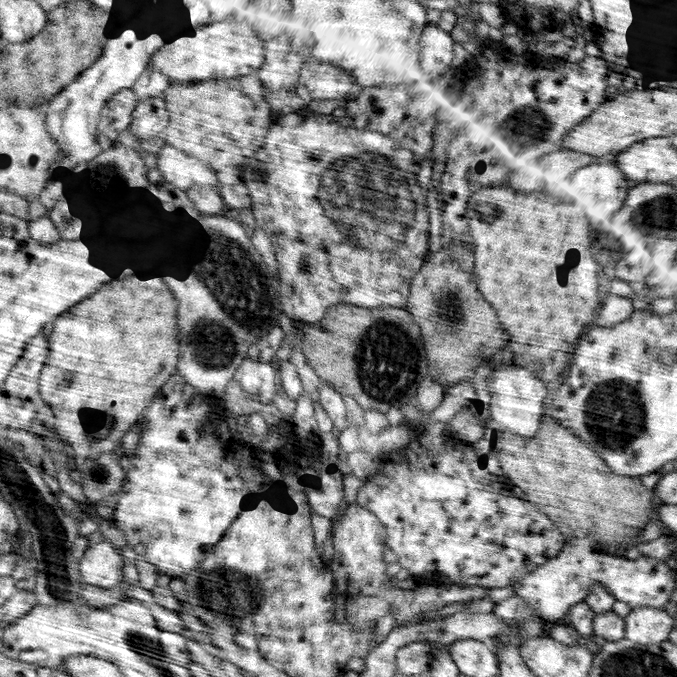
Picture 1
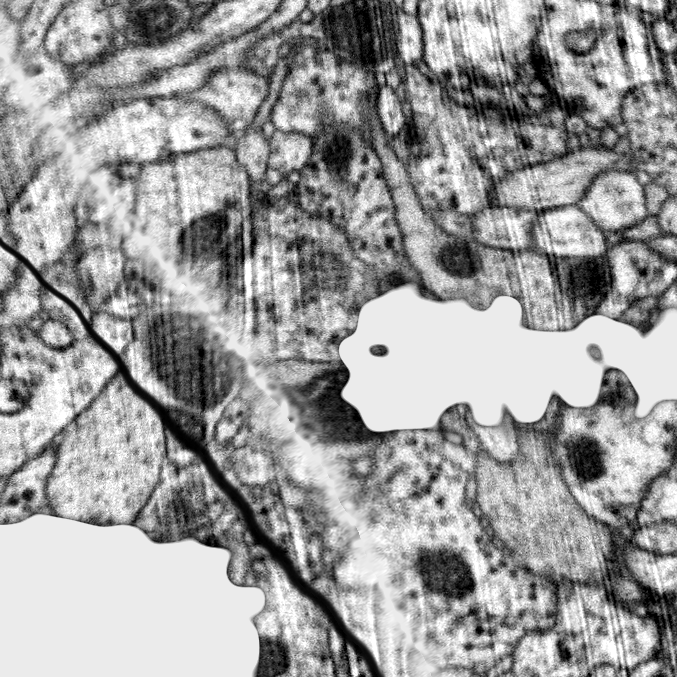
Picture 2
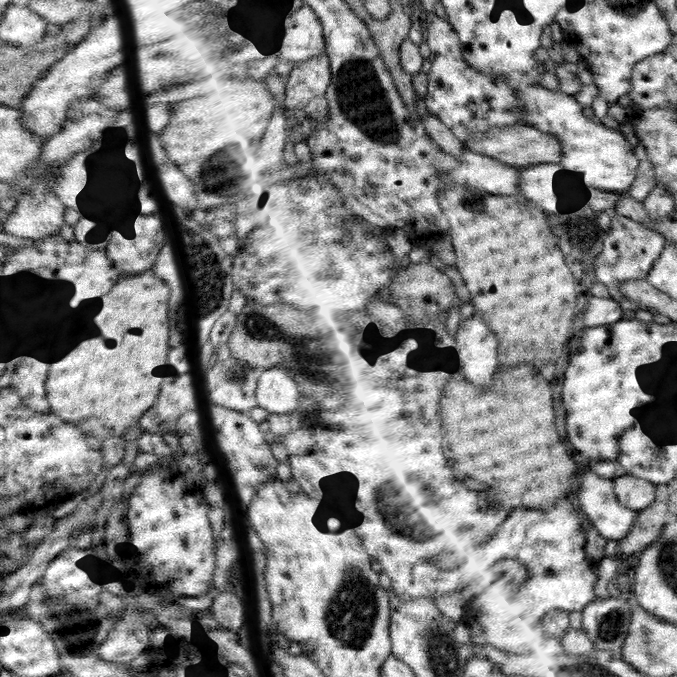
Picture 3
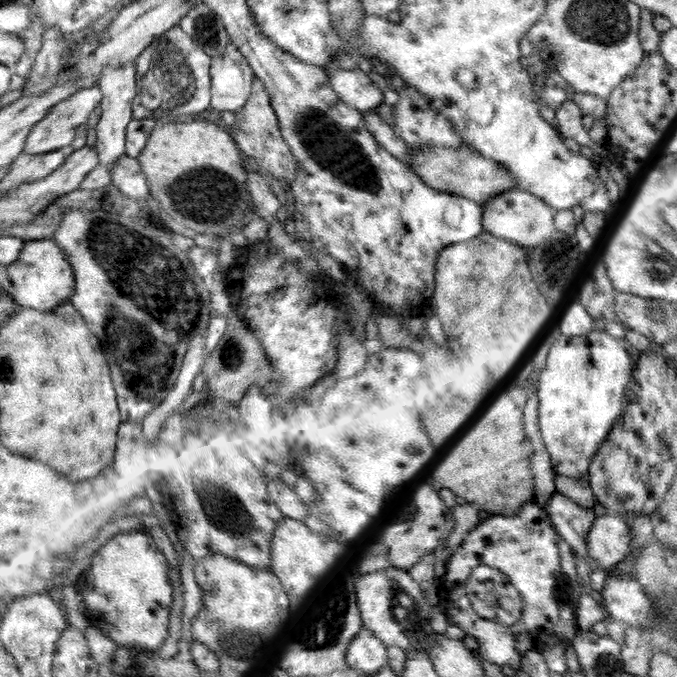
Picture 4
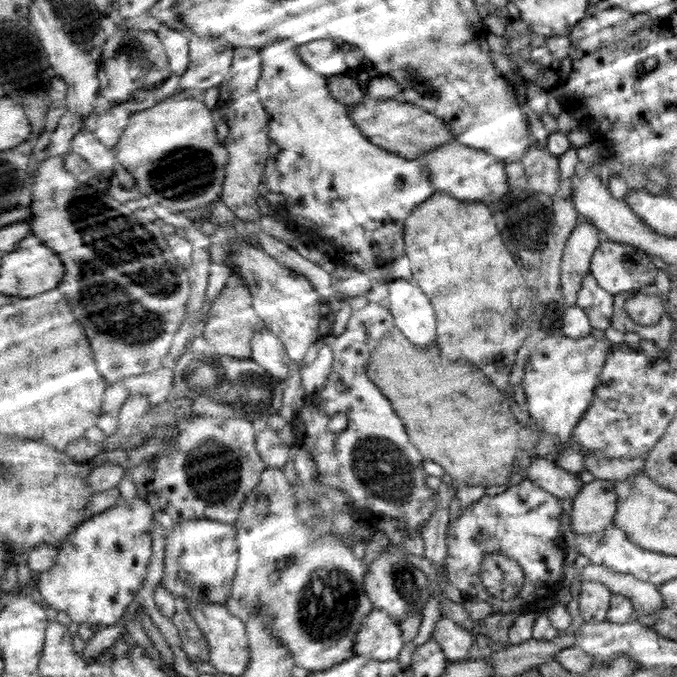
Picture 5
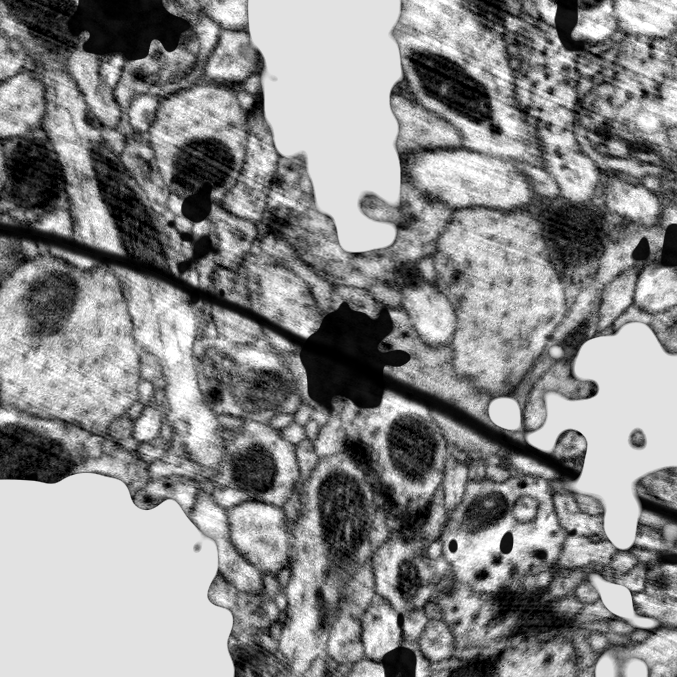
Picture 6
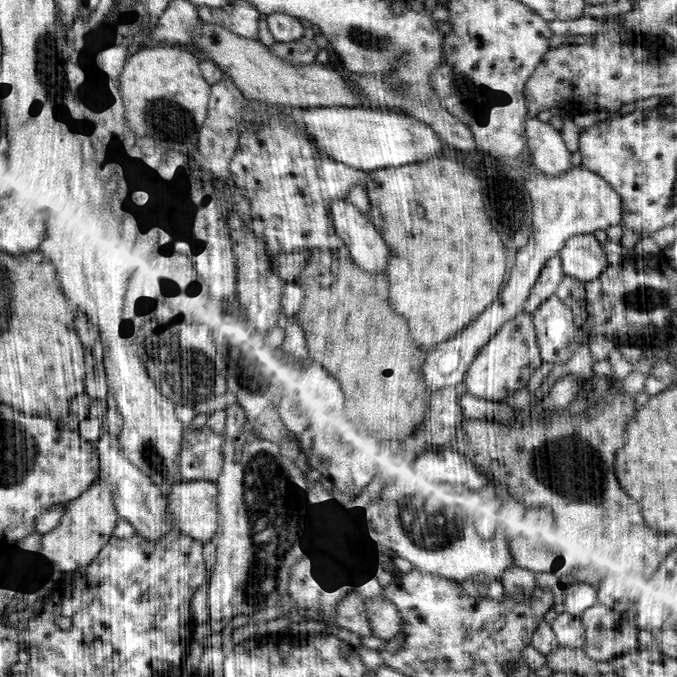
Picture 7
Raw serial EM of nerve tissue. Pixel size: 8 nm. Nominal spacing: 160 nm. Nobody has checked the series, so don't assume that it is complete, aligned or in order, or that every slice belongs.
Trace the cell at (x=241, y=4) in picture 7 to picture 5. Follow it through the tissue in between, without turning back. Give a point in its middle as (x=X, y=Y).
(x=249, y=144)

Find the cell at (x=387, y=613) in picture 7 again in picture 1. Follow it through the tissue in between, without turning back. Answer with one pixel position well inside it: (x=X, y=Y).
(x=562, y=667)

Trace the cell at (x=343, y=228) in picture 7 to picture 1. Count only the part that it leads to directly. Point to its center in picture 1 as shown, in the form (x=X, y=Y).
(x=518, y=400)

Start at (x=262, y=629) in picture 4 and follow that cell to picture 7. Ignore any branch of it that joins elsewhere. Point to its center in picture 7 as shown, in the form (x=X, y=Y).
(x=196, y=504)

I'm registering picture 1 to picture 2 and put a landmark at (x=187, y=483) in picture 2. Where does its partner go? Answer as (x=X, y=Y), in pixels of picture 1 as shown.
(x=196, y=401)

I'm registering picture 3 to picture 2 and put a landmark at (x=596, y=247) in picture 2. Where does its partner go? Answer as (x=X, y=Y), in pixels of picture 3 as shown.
(x=592, y=210)

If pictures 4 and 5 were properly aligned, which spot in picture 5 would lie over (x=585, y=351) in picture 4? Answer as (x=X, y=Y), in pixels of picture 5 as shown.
(x=574, y=345)

